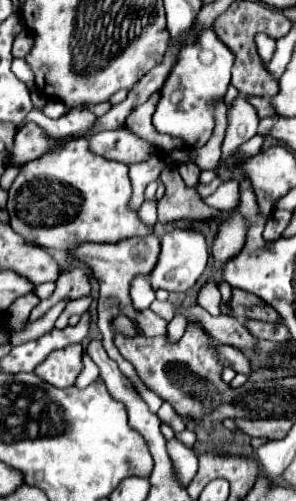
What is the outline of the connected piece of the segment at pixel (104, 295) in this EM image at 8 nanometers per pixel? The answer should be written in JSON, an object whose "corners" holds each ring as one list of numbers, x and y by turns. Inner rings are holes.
{"corners":[[147,236,147,238,125,238,123,242,115,242,115,244,79,244,75,246,73,250,69,250,71,256,75,256,77,260,81,260,85,266,89,266,91,274,95,276,95,280,99,282,99,298,97,298,97,312,99,312,99,330,101,330,101,336,103,336,103,346,109,354,109,358,113,358,117,364,119,364,119,370,133,382,135,388,139,392,140,396,148,405,150,411,157,413,163,400,159,398,153,391,149,390,143,382,141,382,135,368,119,354,117,346,113,344,113,332,111,332,111,322,115,316,119,314,125,314,125,316,131,316,133,310,123,310,123,306,127,308,131,302,129,302,129,284,131,284,131,278,137,276,137,274,145,274,149,276,151,270,155,268,157,264,157,258,159,258,159,238,155,236]]}

